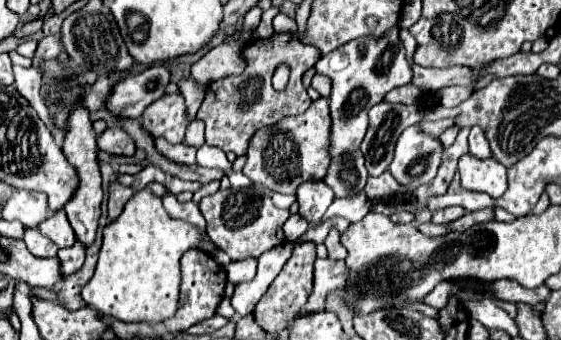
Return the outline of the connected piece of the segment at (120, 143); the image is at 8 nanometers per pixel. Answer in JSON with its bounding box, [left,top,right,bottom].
[97,125,135,155]

